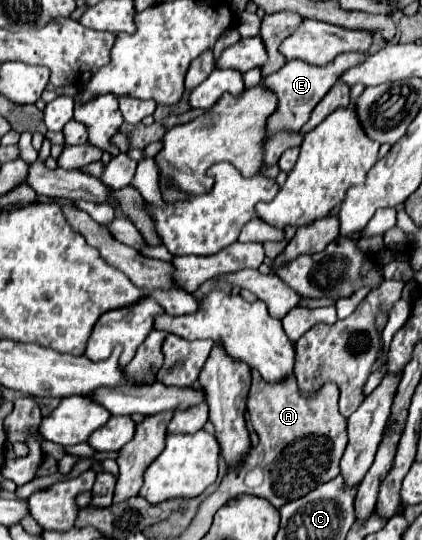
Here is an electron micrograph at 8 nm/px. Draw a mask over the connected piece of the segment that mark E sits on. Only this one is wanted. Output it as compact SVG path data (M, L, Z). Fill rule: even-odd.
M346 52L346 54L336 56L326 66L312 66L308 62L302 62L302 60L290 60L276 74L268 76L264 80L264 84L278 96L278 110L268 118L268 132L270 134L276 134L280 130L298 132L308 122L312 110L322 100L322 96L326 96L326 92L338 82L338 78L346 70L354 68L356 64L362 64L364 56L366 56L366 52Z

